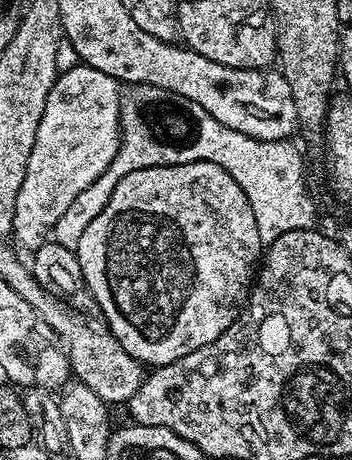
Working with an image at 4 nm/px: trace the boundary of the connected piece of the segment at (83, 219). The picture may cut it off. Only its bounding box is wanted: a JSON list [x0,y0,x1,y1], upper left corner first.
[52,85,160,250]

